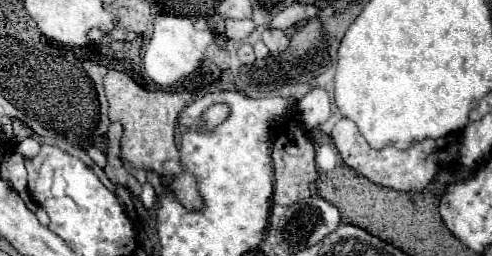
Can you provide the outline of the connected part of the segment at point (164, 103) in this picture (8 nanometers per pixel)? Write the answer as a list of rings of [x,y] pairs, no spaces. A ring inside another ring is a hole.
[[[109,70],[105,76],[105,92],[109,98],[109,118],[113,122],[123,124],[123,140],[121,140],[121,158],[131,162],[135,168],[153,170],[161,176],[175,176],[171,182],[173,192],[189,210],[199,210],[203,206],[197,190],[197,182],[191,174],[187,174],[179,164],[179,150],[175,146],[175,124],[179,120],[181,110],[191,100],[193,92],[161,92],[161,90],[145,90],[137,80],[127,72]]]

